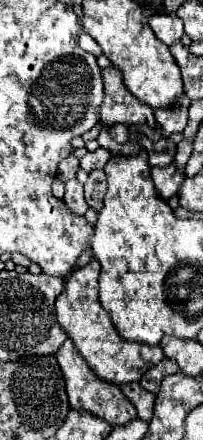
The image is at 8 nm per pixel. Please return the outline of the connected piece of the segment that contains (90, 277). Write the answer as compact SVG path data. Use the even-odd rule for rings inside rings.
M92 260L90 264L74 270L74 274L66 280L62 294L56 298L56 318L62 330L72 340L74 348L86 360L90 370L104 382L124 384L124 382L138 382L152 364L154 356L148 358L148 350L156 350L156 360L162 360L164 354L160 346L144 346L136 342L124 342L118 332L114 330L106 310L100 306L98 300L98 272L100 264Z

